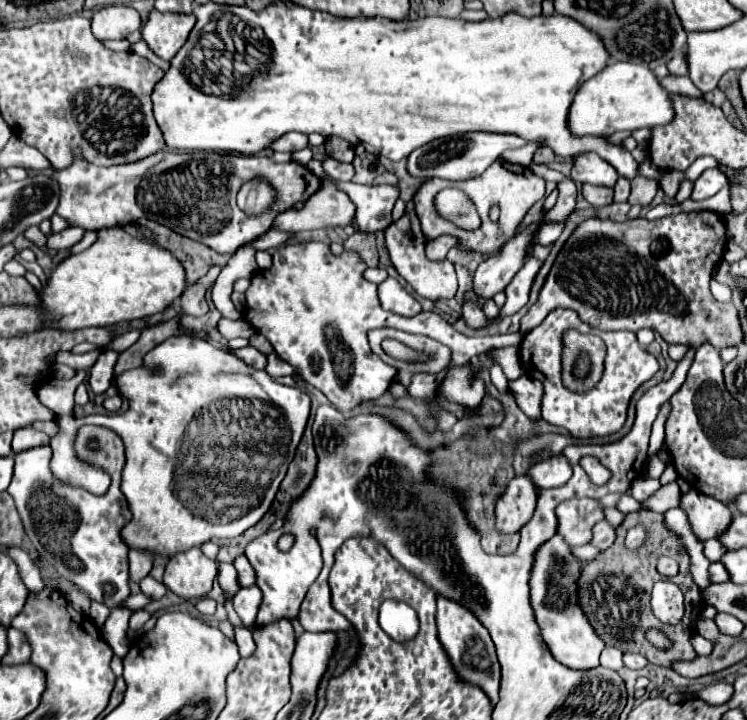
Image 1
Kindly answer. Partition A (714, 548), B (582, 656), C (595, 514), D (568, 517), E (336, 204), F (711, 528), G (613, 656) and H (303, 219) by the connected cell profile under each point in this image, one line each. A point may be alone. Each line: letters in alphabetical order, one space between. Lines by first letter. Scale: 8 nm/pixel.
A
B
C D
E H
F
G

